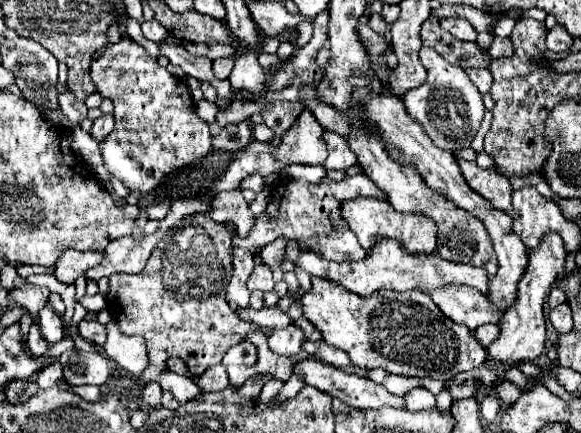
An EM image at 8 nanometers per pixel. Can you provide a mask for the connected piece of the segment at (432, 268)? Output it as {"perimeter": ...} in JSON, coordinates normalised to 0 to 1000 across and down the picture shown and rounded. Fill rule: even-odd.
{"perimeter":[[[652,554],[652,564],[645,564],[645,573],[639,573],[639,582],[632,582],[632,591],[618,605],[559,600],[556,591],[549,591],[546,582],[535,582],[528,573],[528,577],[515,582],[515,600],[508,605],[508,614],[522,619],[535,637],[587,656],[601,674],[611,674],[625,688],[656,665],[687,670],[687,674],[694,674],[694,670],[738,674],[738,670],[766,661],[766,656],[804,656],[804,661],[814,661],[824,674],[838,679],[838,651],[842,651],[831,619],[814,619],[814,614],[790,610],[790,605],[769,605],[752,582],[742,582],[735,591],[707,591],[707,582],[694,582],[694,564],[687,564],[683,554]]]}

